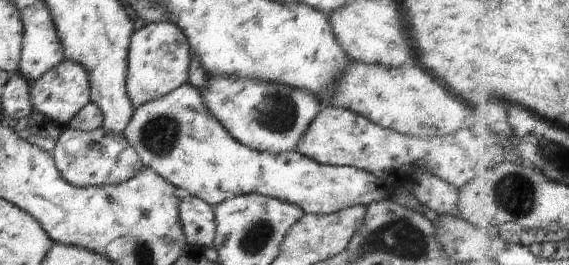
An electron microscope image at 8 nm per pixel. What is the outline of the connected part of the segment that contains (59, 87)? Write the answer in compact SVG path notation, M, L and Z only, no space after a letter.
M66 59L49 69L40 77L29 82L31 108L42 116L46 116L61 127L68 127L70 120L90 103L89 75L80 64Z

